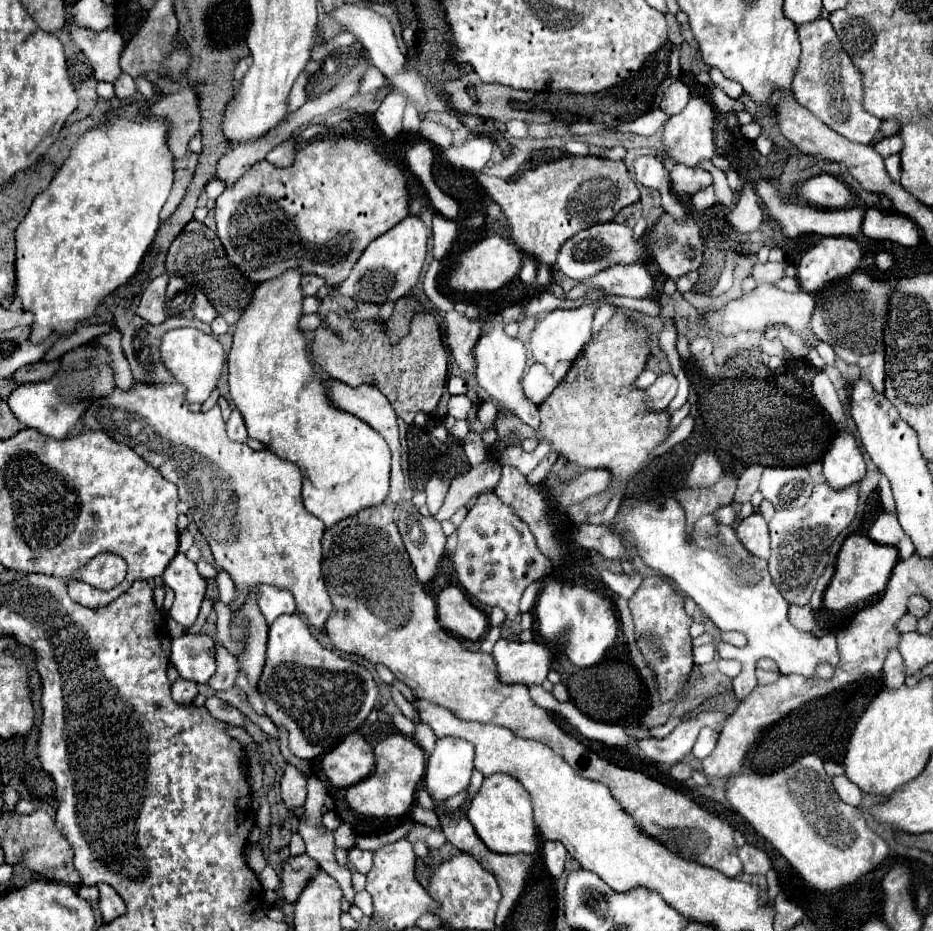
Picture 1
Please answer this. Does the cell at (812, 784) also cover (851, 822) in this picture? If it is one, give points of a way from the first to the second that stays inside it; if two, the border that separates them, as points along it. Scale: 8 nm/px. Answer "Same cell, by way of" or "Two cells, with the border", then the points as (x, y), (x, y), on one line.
Same cell, by way of (834, 804)

